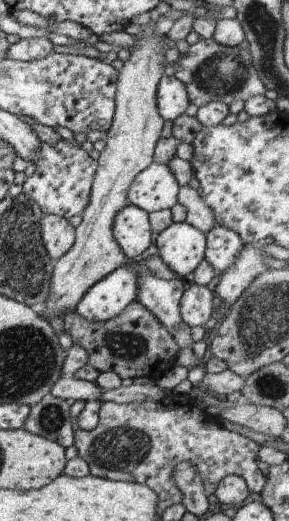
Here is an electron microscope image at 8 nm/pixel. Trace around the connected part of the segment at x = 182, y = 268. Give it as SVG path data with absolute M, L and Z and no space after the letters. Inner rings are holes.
M183 221L171 223L155 240L160 259L182 278L205 258L206 234Z

